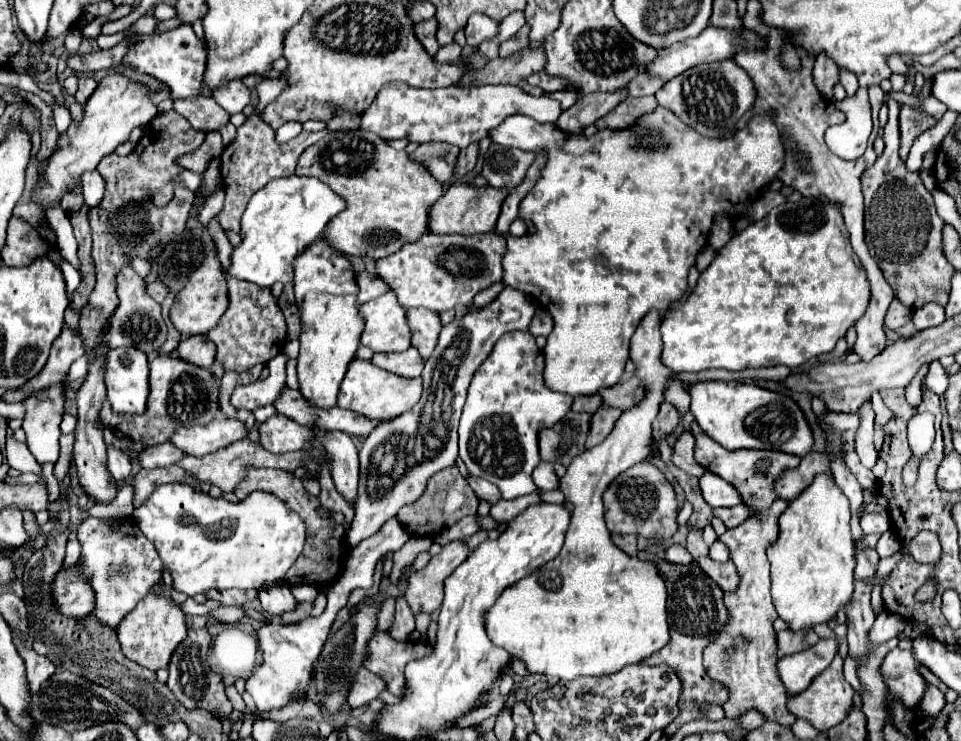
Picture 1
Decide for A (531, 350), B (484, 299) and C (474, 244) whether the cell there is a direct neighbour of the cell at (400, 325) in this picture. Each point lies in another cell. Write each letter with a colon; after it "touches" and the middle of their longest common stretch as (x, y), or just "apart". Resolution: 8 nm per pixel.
A: apart
B: apart
C: touches (398, 300)

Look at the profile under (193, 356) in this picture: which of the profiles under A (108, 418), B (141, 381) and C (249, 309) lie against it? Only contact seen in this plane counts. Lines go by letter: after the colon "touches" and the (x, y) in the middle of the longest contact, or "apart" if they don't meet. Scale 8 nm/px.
A: touches (191, 362)
B: apart
C: touches (212, 343)

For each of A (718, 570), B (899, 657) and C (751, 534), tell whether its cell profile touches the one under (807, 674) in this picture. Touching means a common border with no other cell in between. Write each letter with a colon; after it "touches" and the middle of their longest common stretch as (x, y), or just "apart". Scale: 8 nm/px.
A: apart
B: apart
C: touches (780, 680)

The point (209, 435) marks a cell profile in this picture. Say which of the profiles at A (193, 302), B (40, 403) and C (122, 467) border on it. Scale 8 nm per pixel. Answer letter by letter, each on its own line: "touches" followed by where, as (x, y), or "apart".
A: apart
B: apart
C: apart

